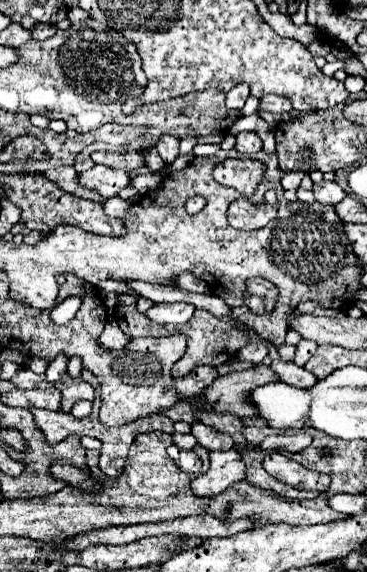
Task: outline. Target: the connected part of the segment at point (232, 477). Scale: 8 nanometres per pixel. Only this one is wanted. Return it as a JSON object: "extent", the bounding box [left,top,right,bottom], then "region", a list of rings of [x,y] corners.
{"extent":[192,448,246,498],"region":[[[232,448],[226,452],[210,452],[210,468],[192,480],[192,492],[202,498],[220,494],[238,480],[244,480],[246,466],[242,456]]]}

